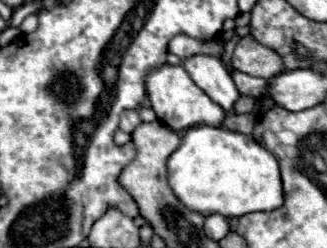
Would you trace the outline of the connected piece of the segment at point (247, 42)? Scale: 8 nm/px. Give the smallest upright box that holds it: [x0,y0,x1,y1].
[233,36,283,80]

